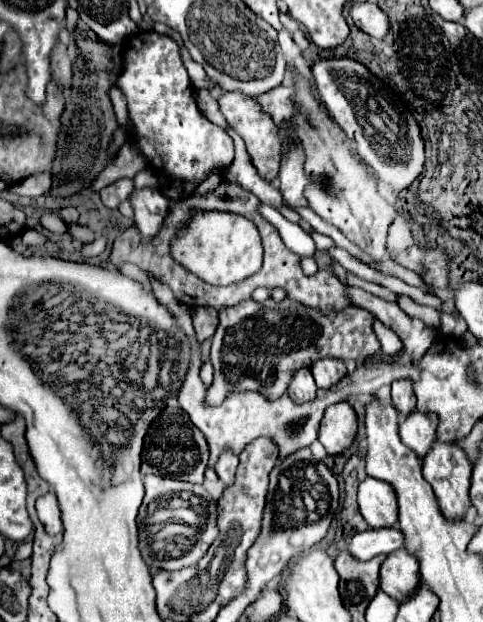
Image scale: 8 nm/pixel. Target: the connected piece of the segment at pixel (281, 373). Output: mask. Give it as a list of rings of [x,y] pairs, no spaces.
[[[248,299],[234,307],[222,309],[218,313],[218,319],[220,323],[212,337],[212,355],[210,355],[210,361],[214,365],[214,381],[208,387],[206,405],[222,403],[230,391],[258,391],[266,395],[270,401],[274,401],[286,393],[294,371],[302,367],[312,367],[322,357],[332,357],[340,361],[356,361],[360,357],[370,359],[380,353],[380,343],[372,329],[376,317],[362,307],[348,307],[344,311],[322,315],[320,311],[304,307],[290,299],[284,299],[280,303],[272,299],[266,299],[262,303]]]

